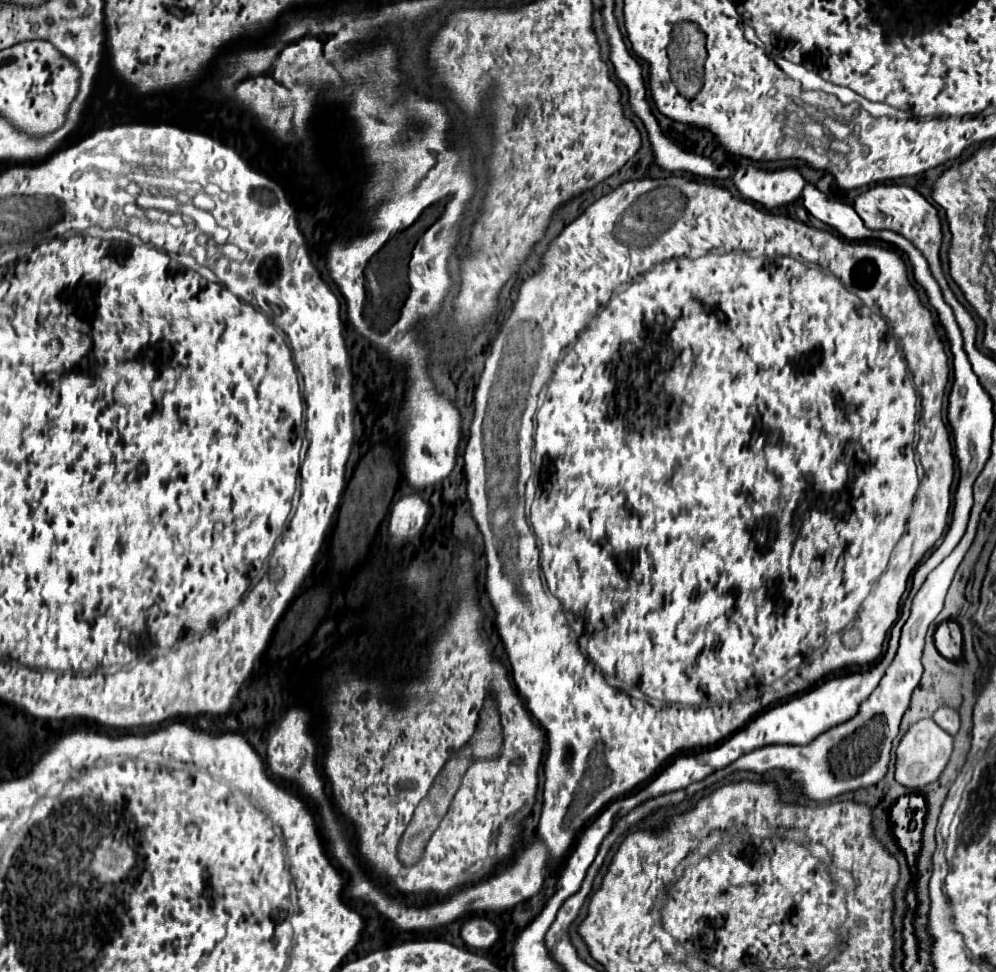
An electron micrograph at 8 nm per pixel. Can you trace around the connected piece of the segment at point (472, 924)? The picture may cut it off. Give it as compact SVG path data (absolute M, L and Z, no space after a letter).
M473 917L461 927L461 937L473 949L491 949L499 939L499 931L489 919Z

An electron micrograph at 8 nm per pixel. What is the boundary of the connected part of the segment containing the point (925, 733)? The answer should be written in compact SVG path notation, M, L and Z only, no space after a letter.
M923 719L923 721L915 723L905 733L905 737L901 739L901 743L897 747L895 781L901 783L903 787L909 787L909 789L919 789L923 785L937 781L949 761L951 751L953 751L953 737L947 731L943 731L933 719Z

